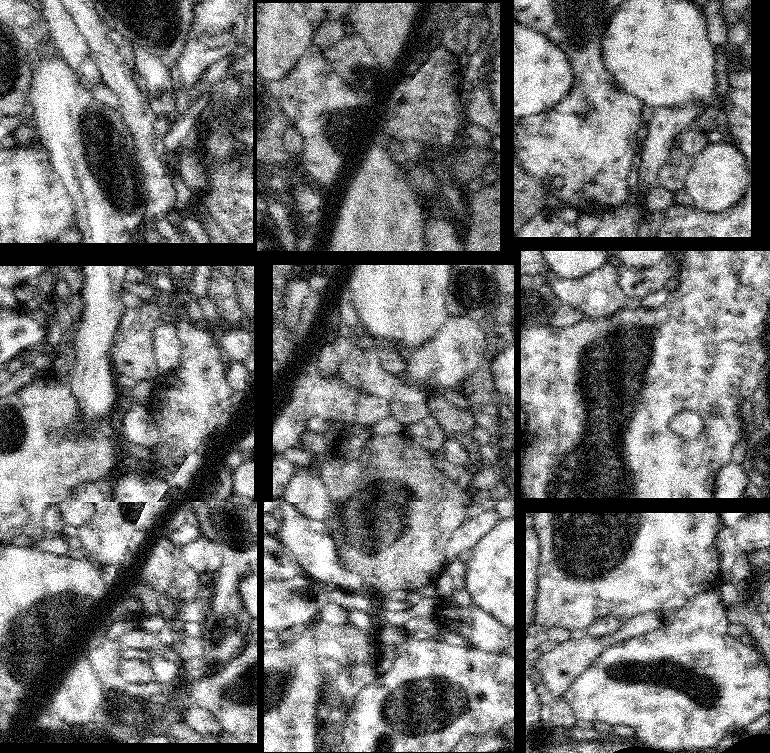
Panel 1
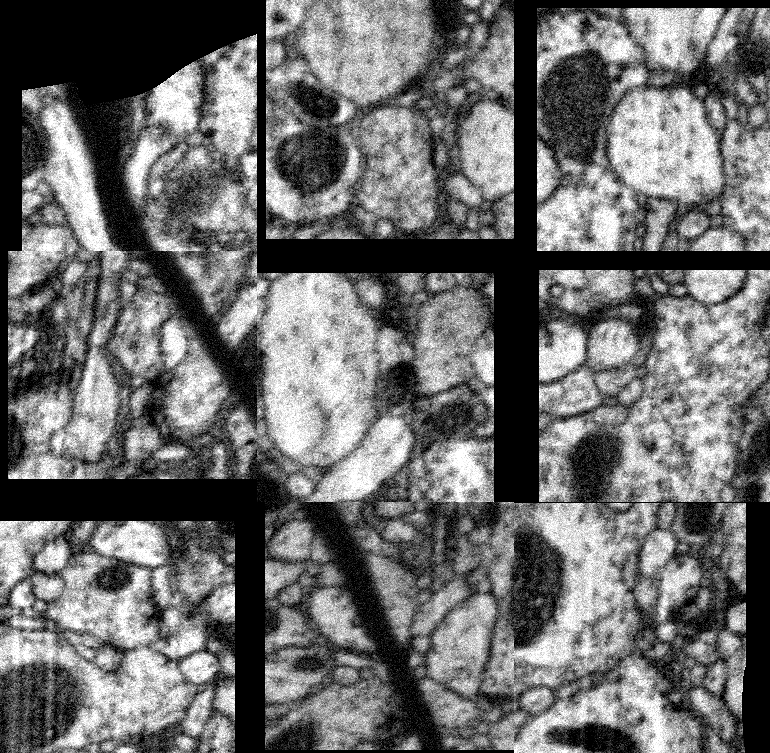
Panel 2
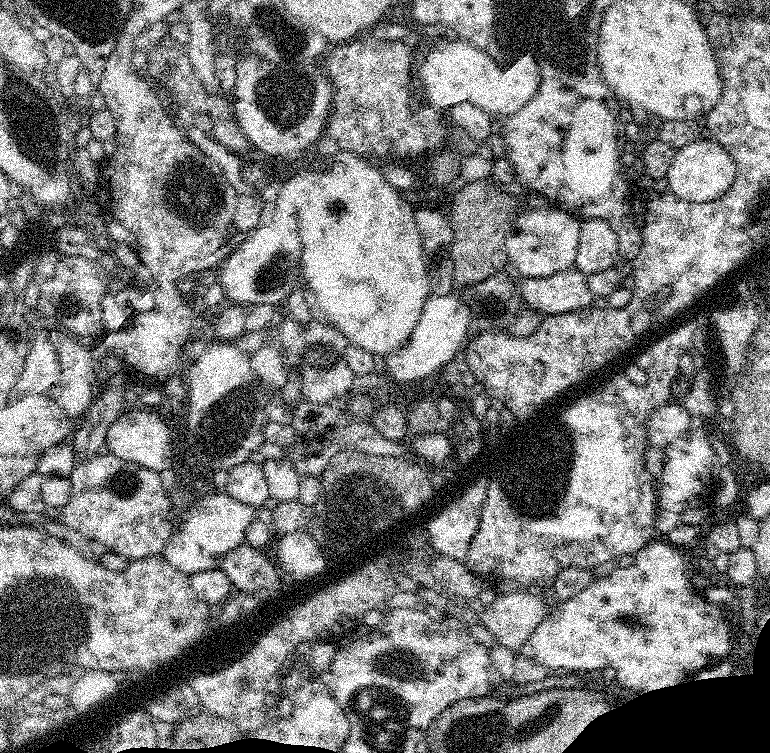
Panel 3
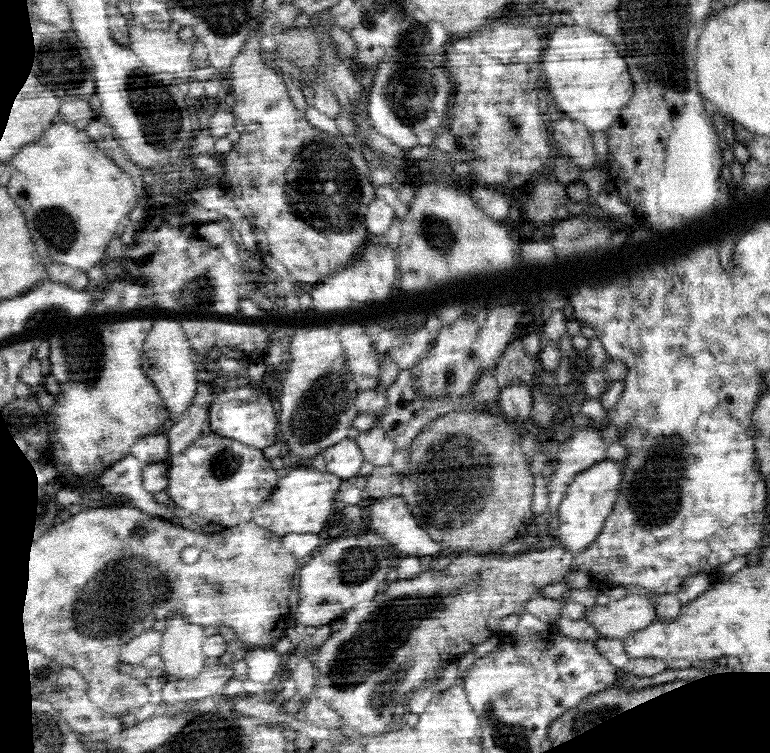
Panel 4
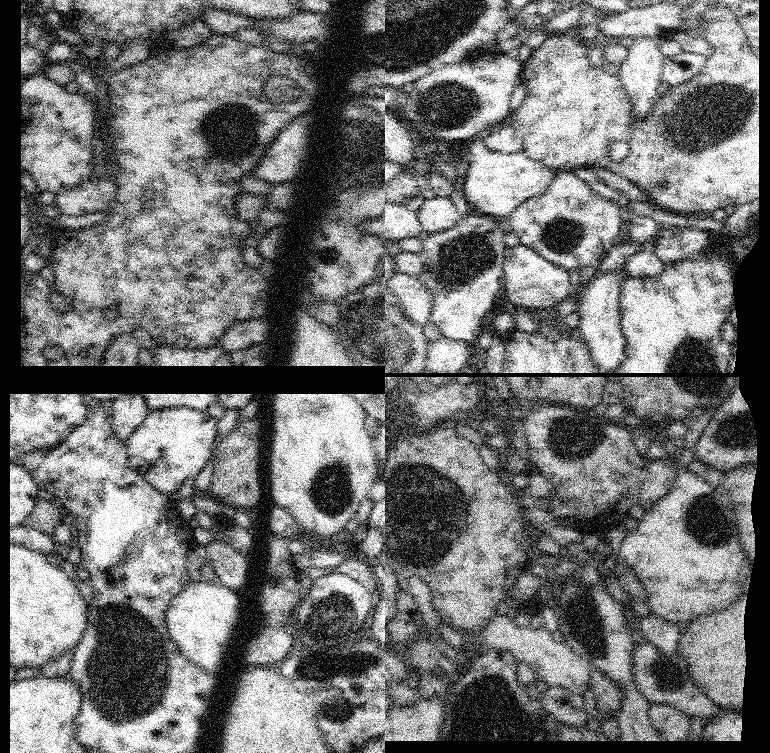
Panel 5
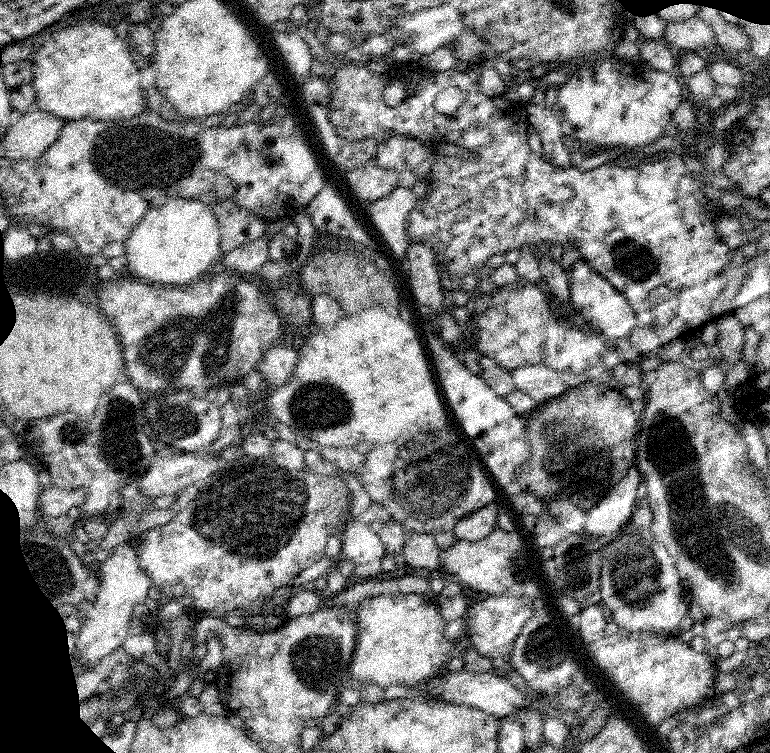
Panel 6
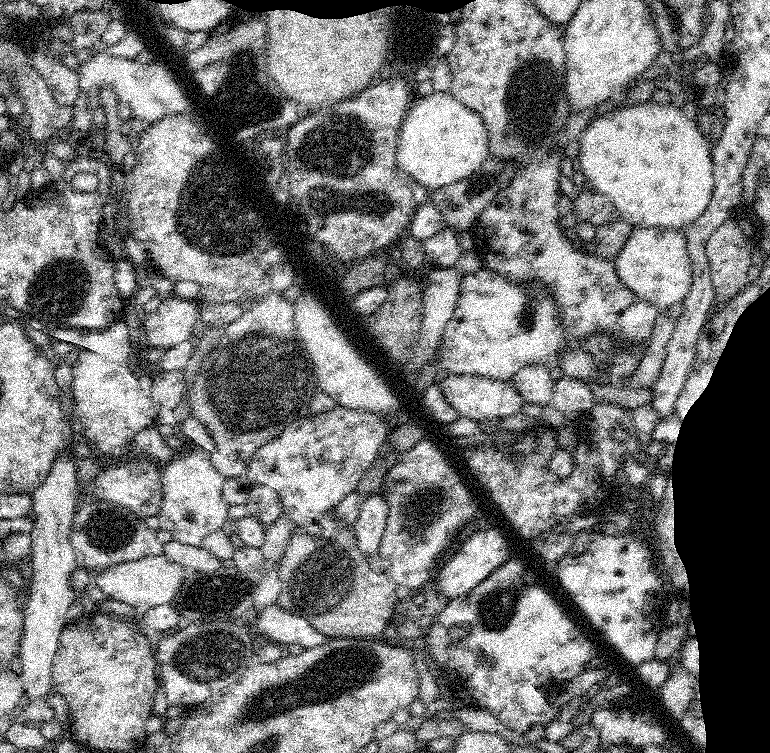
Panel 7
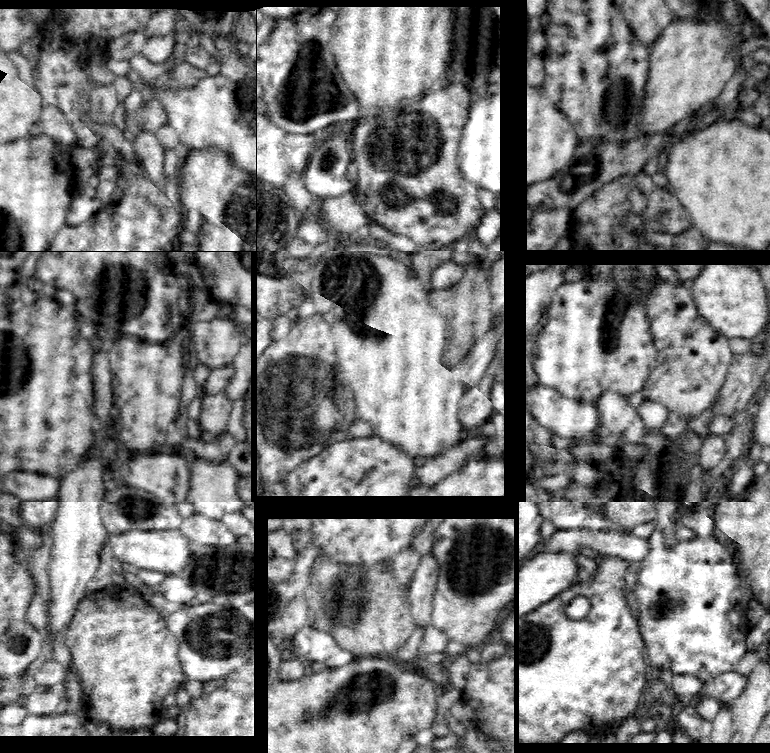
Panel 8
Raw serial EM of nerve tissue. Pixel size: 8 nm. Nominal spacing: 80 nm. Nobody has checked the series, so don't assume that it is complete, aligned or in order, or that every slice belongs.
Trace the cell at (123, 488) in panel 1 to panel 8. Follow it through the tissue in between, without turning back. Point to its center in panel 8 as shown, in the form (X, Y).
(165, 476)

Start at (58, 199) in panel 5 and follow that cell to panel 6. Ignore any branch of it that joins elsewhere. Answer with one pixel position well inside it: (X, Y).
(543, 118)

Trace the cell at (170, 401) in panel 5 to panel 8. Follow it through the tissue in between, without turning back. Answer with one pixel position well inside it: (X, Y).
(566, 418)

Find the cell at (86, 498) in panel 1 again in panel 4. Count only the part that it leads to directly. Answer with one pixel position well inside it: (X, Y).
(154, 448)

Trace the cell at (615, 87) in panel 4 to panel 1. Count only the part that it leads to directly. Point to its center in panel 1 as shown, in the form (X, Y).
(528, 74)

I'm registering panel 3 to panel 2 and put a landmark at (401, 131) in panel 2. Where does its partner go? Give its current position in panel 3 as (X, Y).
(374, 68)

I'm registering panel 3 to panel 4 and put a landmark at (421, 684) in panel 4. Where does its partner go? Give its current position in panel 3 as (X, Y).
(289, 670)

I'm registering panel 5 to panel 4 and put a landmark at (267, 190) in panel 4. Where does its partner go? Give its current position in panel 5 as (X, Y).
(479, 517)

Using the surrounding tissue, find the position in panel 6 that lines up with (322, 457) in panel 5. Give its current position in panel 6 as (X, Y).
(344, 397)

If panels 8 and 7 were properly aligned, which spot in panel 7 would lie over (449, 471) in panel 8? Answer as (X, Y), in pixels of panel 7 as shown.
(415, 438)

